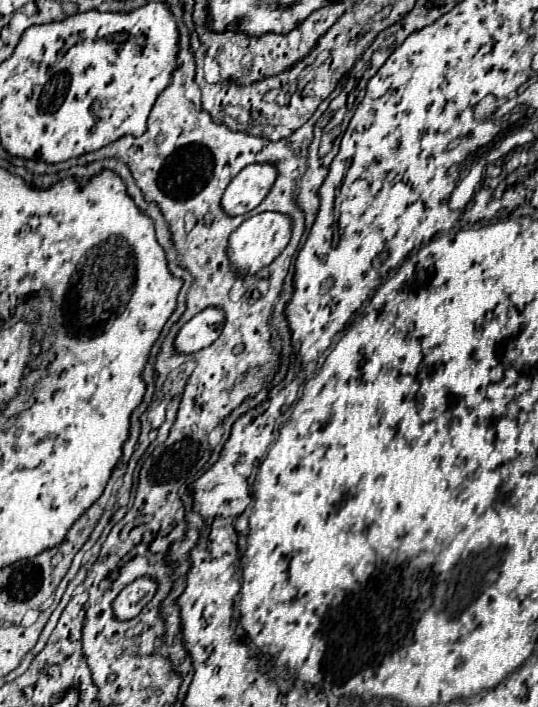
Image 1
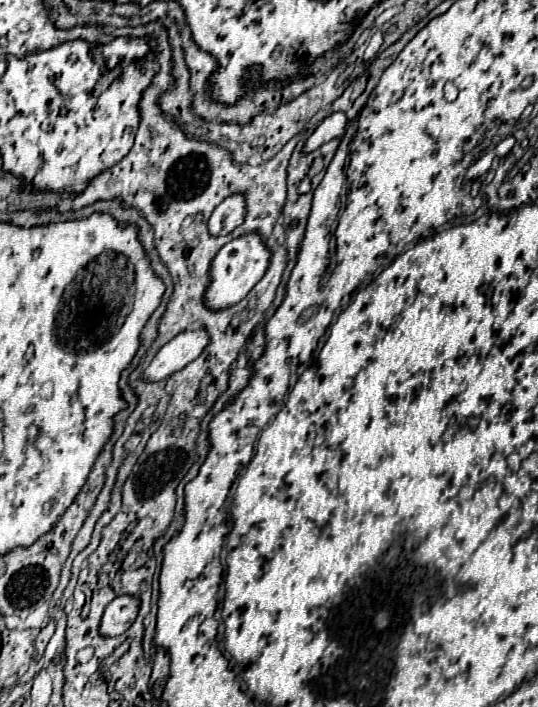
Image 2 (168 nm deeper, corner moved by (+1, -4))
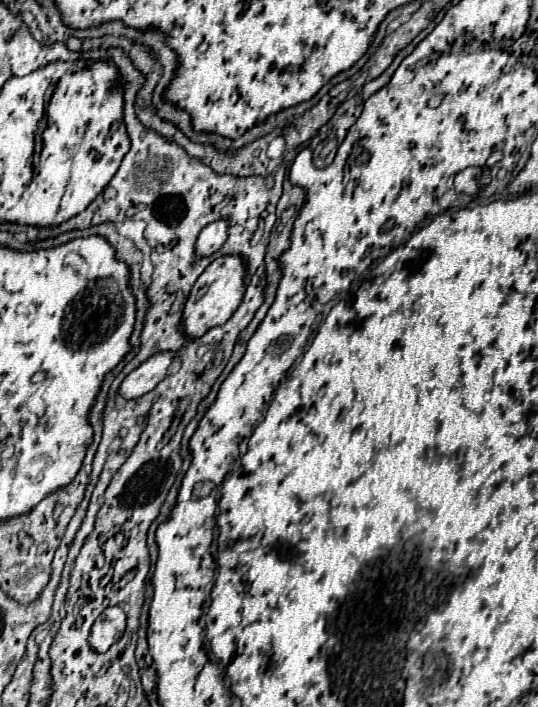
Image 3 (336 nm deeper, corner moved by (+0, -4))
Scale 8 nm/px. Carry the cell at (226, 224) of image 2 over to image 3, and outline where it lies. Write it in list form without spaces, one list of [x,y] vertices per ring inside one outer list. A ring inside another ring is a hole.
[[[219,220],[219,222],[211,222],[211,226],[205,226],[195,242],[195,256],[203,258],[203,256],[211,256],[215,254],[223,242],[227,240],[227,220]]]

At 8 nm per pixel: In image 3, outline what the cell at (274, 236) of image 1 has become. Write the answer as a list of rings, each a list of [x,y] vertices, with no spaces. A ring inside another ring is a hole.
[[[223,256],[223,258],[215,258],[205,272],[197,278],[185,308],[183,308],[183,320],[181,320],[181,330],[185,336],[189,338],[201,338],[205,332],[209,332],[215,326],[225,324],[233,312],[237,310],[241,298],[243,298],[243,274],[245,274],[245,266],[241,262],[241,258],[235,256]]]

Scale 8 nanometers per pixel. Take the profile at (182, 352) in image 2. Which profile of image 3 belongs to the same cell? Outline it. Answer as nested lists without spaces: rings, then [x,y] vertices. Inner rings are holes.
[[[171,352],[151,356],[147,362],[143,362],[139,368],[135,368],[121,382],[119,396],[123,396],[125,400],[133,400],[133,398],[139,398],[139,396],[151,392],[165,378],[171,360],[173,360]]]

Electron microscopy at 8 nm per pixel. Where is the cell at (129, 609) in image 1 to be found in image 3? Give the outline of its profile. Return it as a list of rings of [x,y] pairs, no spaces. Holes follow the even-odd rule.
[[[109,606],[103,616],[99,616],[91,628],[89,636],[89,646],[103,654],[115,644],[125,630],[125,612],[119,606]]]

